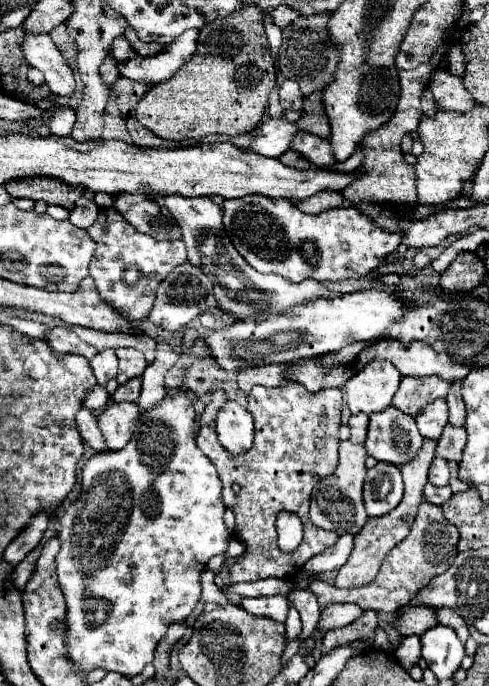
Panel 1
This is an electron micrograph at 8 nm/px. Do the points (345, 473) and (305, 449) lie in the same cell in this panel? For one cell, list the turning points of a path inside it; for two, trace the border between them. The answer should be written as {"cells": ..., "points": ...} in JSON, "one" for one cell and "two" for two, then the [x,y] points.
{"cells":"two","points":[[309,515],[309,505],[313,487],[322,478],[330,476],[330,474],[333,474],[336,471],[339,462],[339,443],[341,441]]}

